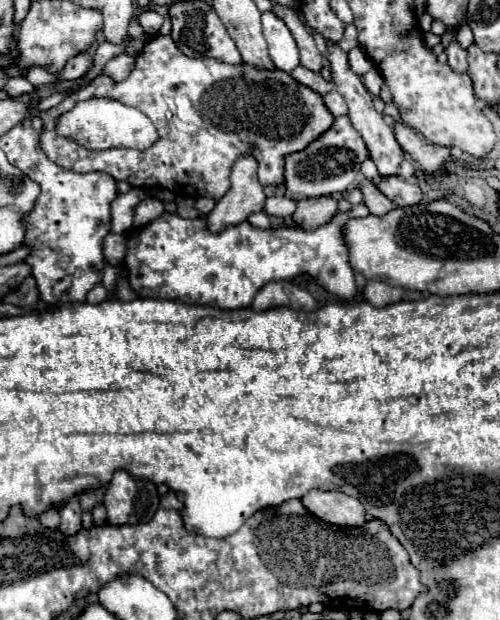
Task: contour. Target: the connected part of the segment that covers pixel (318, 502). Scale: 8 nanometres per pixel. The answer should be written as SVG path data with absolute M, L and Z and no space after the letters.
M311 490L301 498L303 506L317 518L337 526L363 526L367 522L365 508L355 496L343 492Z

